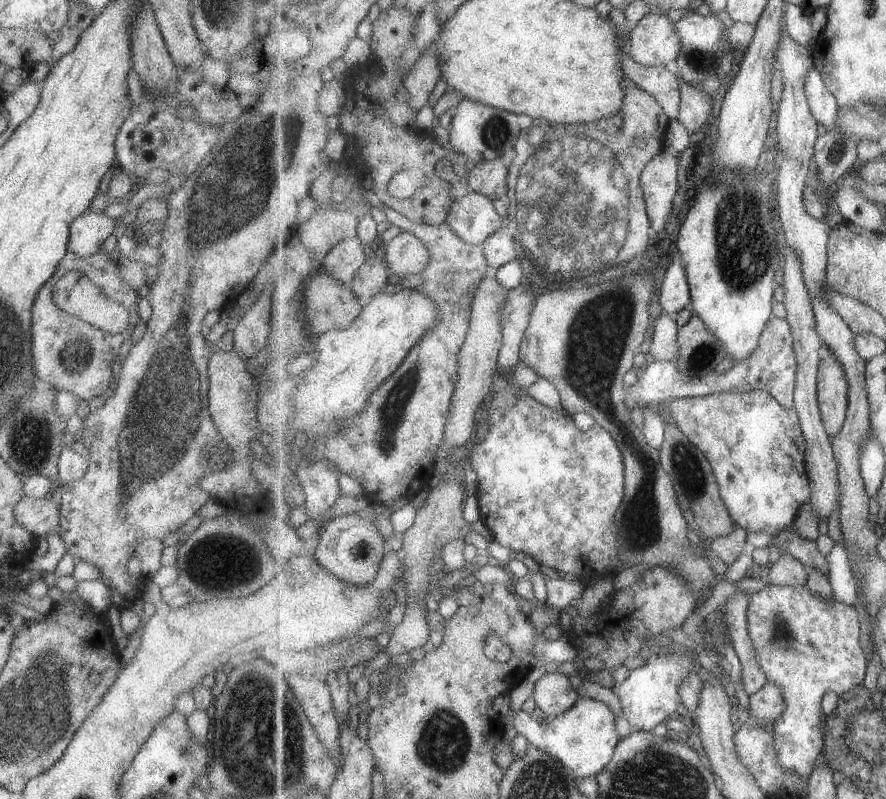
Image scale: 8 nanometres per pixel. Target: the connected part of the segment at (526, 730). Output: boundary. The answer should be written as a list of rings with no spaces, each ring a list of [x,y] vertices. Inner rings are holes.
[[[580,697],[577,703],[559,716],[548,718],[544,724],[534,720],[526,710],[517,710],[513,724],[521,735],[539,748],[555,755],[577,778],[595,777],[611,762],[621,738],[615,726],[615,714],[605,702]]]

